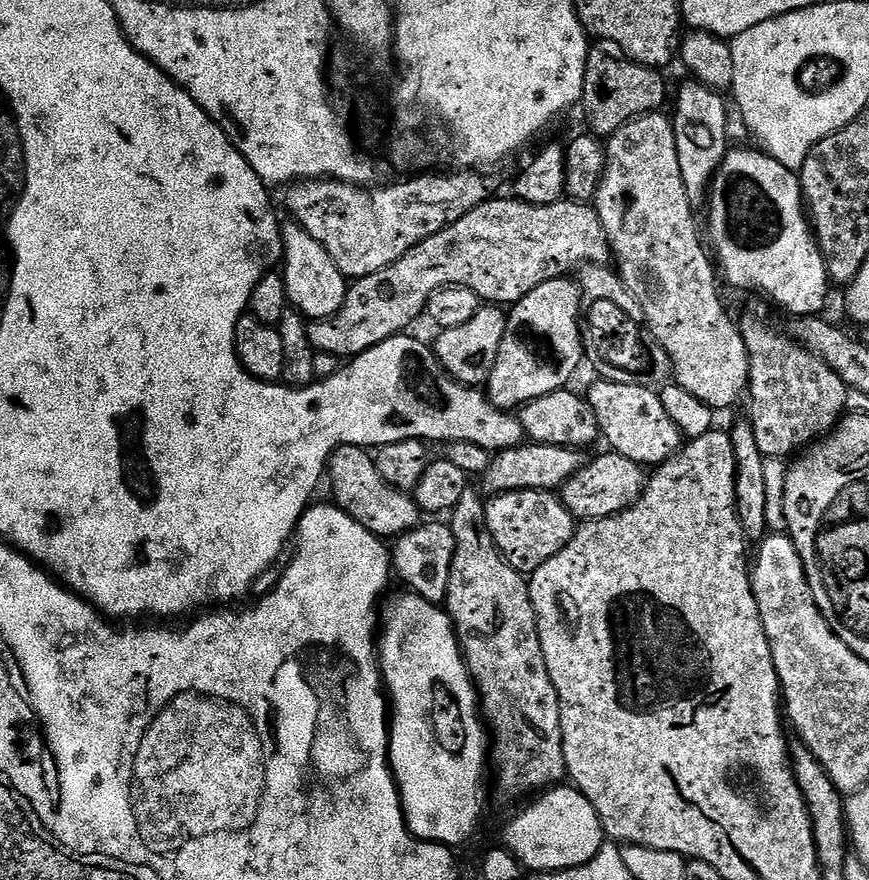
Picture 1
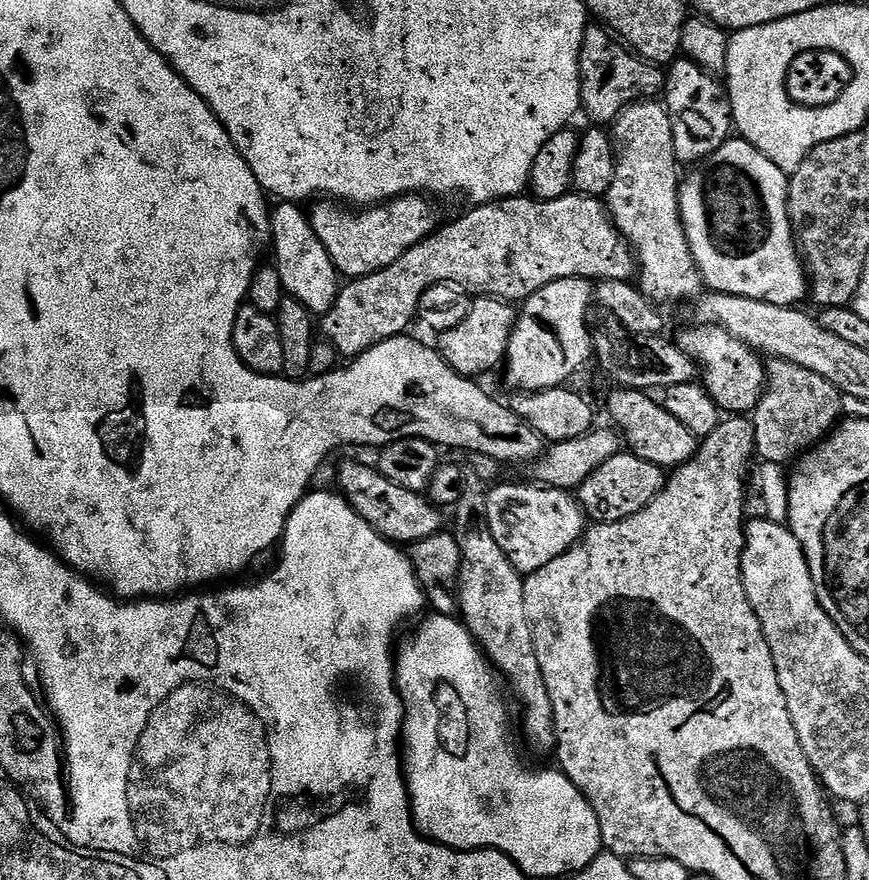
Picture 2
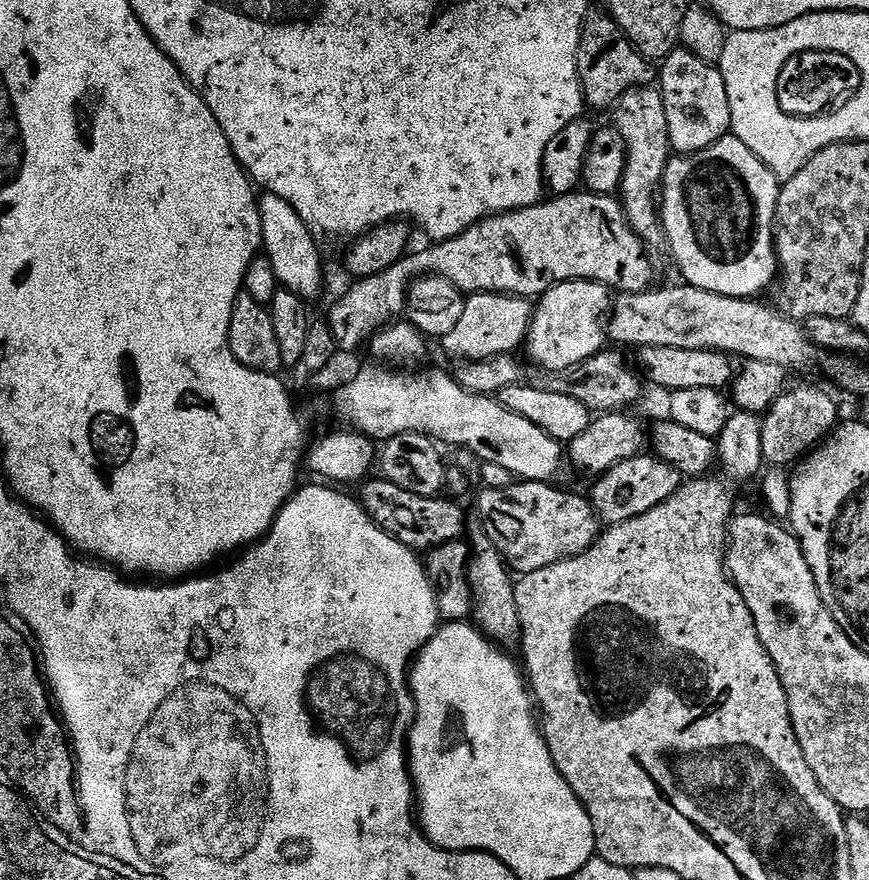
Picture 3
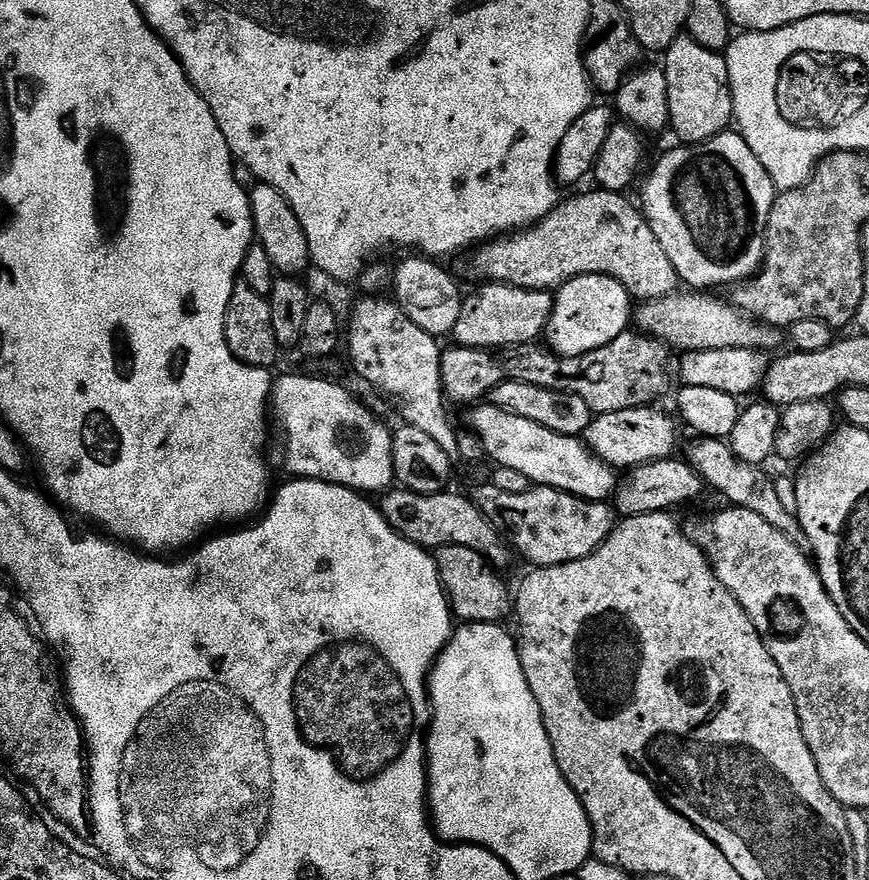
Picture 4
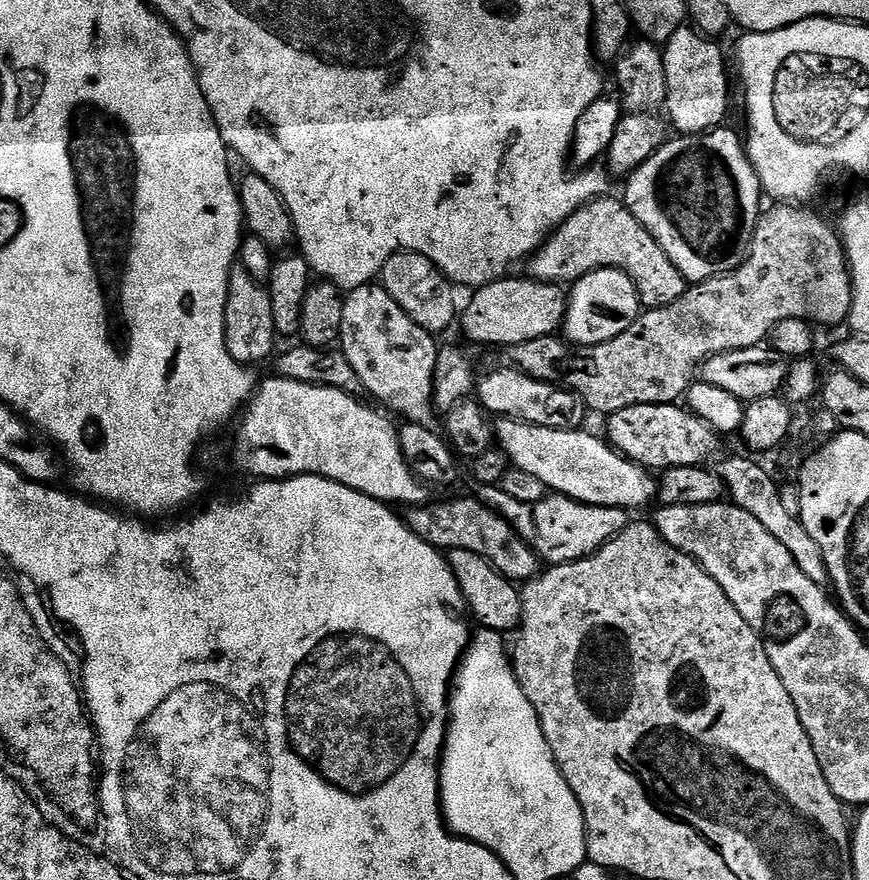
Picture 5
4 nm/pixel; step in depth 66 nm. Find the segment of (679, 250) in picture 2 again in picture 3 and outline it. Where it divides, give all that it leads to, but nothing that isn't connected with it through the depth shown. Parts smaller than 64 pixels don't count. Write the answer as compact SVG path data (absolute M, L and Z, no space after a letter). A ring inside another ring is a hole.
M659 87L635 88L620 99L614 109L614 127L626 142L628 158L626 170L621 180L618 199L623 204L624 213L632 229L649 246L661 243L660 210L658 197L664 185L664 175L668 161L674 153L670 142L670 130L666 126L666 106L662 102Z

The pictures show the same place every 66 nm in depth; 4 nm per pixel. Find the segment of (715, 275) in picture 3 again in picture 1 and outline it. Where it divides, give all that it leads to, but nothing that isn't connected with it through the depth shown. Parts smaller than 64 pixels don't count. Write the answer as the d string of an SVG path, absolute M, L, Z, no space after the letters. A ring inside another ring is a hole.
M740 148L736 152L737 160L726 158L718 166L715 176L712 177L712 183L709 187L706 197L706 209L708 208L708 232L706 228L706 244L718 265L719 275L728 284L733 284L736 288L749 288L752 292L764 291L774 303L785 308L792 315L792 318L803 318L806 316L820 316L823 308L828 304L828 288L830 281L824 255L820 249L820 243L816 240L816 233L812 231L810 217L806 211L804 195L800 189L799 175L789 165L778 162L773 156L768 155L763 150L751 152L748 148Z

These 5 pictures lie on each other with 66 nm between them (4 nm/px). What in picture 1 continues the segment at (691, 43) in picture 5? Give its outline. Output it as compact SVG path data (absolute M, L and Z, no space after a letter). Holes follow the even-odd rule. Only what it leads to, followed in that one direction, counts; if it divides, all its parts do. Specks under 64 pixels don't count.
M695 78L688 81L680 88L680 93L675 93L676 113L671 113L670 122L674 126L674 138L678 142L678 166L682 166L682 182L686 182L686 194L694 206L705 203L712 177L715 176L718 166L729 155L728 152L728 108L719 91L708 88Z

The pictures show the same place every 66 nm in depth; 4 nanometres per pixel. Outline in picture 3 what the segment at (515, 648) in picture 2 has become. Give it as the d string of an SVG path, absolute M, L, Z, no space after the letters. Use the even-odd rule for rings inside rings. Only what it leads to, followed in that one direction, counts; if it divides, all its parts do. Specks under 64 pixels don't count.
M483 519L467 521L466 540L470 545L468 581L472 584L475 623L480 631L497 645L519 645L520 619L516 605L516 586L505 559L488 536L488 529Z

